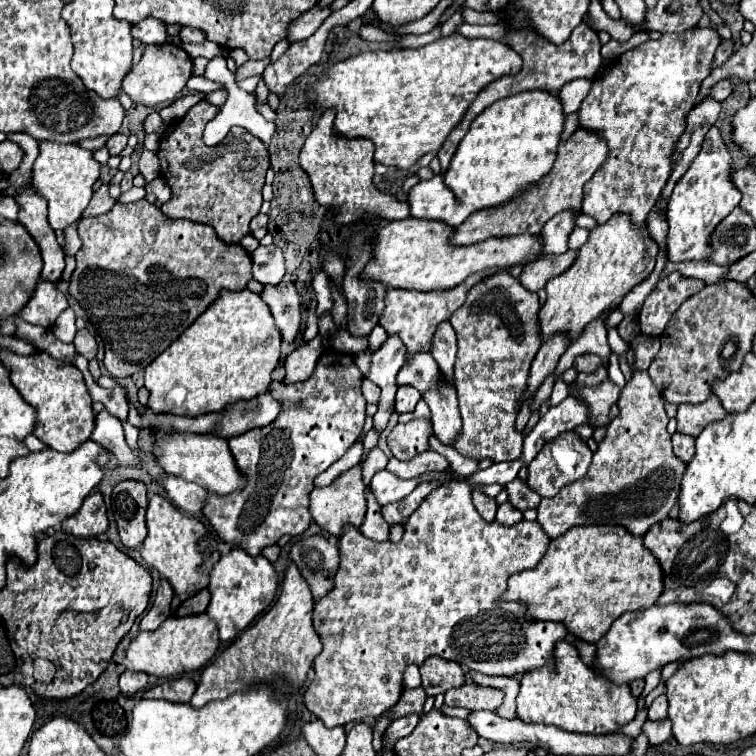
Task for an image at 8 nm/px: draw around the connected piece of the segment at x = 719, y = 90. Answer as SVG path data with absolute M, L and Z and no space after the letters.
M721 80L721 82L717 82L715 86L713 86L713 90L711 90L711 96L715 98L715 100L719 100L719 102L723 102L731 92L733 92L733 82L731 80Z

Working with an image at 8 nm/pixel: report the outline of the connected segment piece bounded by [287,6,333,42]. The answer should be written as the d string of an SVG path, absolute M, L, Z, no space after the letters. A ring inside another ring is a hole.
M321 6L311 8L309 12L305 12L299 20L295 20L295 22L289 26L287 38L289 38L291 42L309 38L309 36L323 24L323 20L325 20L331 12L333 12L333 10L331 10L329 6L327 6L327 8L321 8Z

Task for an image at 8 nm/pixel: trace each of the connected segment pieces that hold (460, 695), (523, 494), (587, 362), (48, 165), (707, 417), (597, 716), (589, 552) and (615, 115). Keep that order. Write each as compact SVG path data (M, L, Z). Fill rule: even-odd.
M463 684L445 692L447 706L461 706L467 710L497 710L503 702L503 692L495 688L481 688L475 684Z
M515 478L513 482L509 482L509 484L505 486L505 490L507 490L507 494L509 494L509 502L511 502L517 510L521 510L521 512L525 512L525 510L529 510L529 508L537 508L537 504L541 502L541 496L539 496L537 492L533 492L531 488L527 488L527 484L521 482L519 478Z
M583 354L583 356L575 358L575 364L573 364L573 366L575 366L579 372L593 374L593 372L597 372L599 366L607 366L607 364L609 364L607 360L601 360L601 358L595 356L595 354Z
M39 142L39 156L33 164L33 188L47 200L49 224L53 230L65 230L75 224L93 196L93 184L99 178L99 162L93 160L89 150L75 144L49 144Z
M709 396L703 404L681 404L677 410L677 432L697 438L707 424L725 418L725 414L717 396Z
M571 640L557 642L553 658L555 666L529 670L521 678L517 716L523 722L551 724L577 734L611 734L635 718L637 700L631 696L629 686L613 686L603 676L597 676L593 668L581 662L579 650Z
M573 526L563 536L551 540L545 556L531 570L513 574L507 592L499 600L515 600L527 606L529 620L563 622L567 632L583 642L597 642L615 618L627 610L643 610L655 604L663 590L663 572L653 554L643 546L641 536L629 534L623 526Z
M711 28L663 34L655 42L647 40L631 48L593 80L593 88L577 112L579 128L597 132L607 142L609 160L585 184L583 214L593 216L597 224L605 224L615 214L629 214L637 226L645 226L647 214L671 176L673 146L685 132L685 118L695 106L701 82L711 72L719 42L721 38Z

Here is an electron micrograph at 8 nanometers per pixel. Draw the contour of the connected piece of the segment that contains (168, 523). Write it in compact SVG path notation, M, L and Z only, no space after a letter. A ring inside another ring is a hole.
M153 494L149 498L147 508L147 528L149 534L141 546L141 556L149 566L159 570L161 578L169 580L181 602L209 586L209 572L213 564L217 564L219 552L215 552L217 538L209 532L209 528L203 522L183 514L179 508L175 508L169 500L161 498L159 494Z

